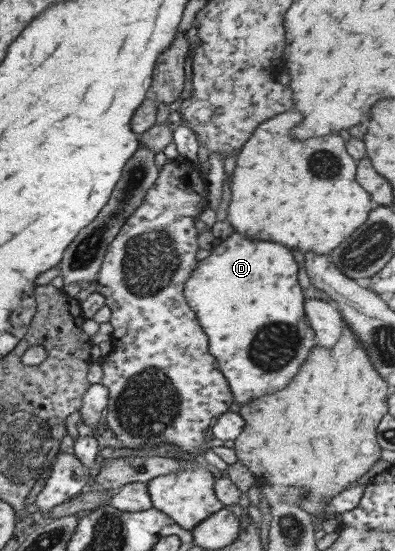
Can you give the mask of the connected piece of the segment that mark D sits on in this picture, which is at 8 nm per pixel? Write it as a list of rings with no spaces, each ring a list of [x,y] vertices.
[[[231,234],[227,240],[223,240],[223,246],[217,244],[211,254],[197,264],[193,276],[185,281],[183,296],[207,335],[209,353],[227,380],[235,408],[251,399],[287,388],[297,372],[301,372],[309,350],[316,345],[315,331],[305,316],[303,292],[297,281],[297,272],[297,262],[291,250],[283,244],[249,240],[243,234]]]

